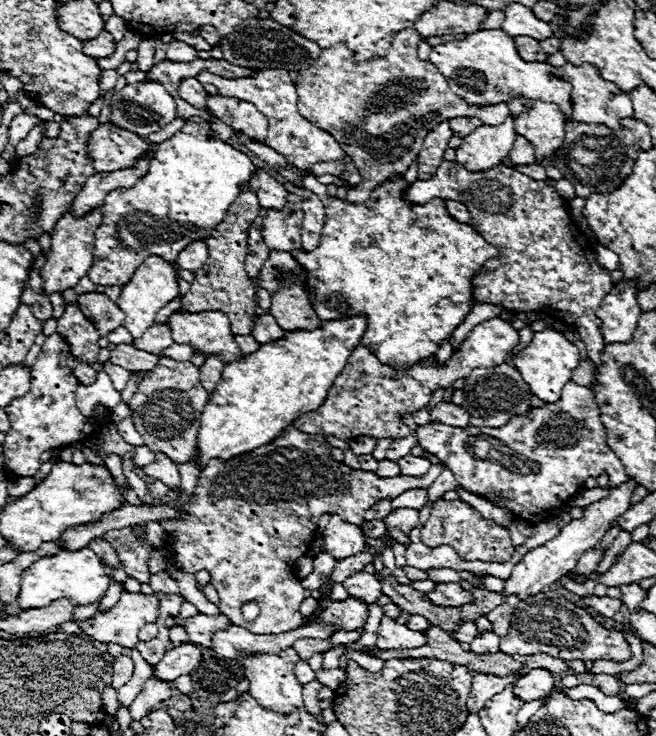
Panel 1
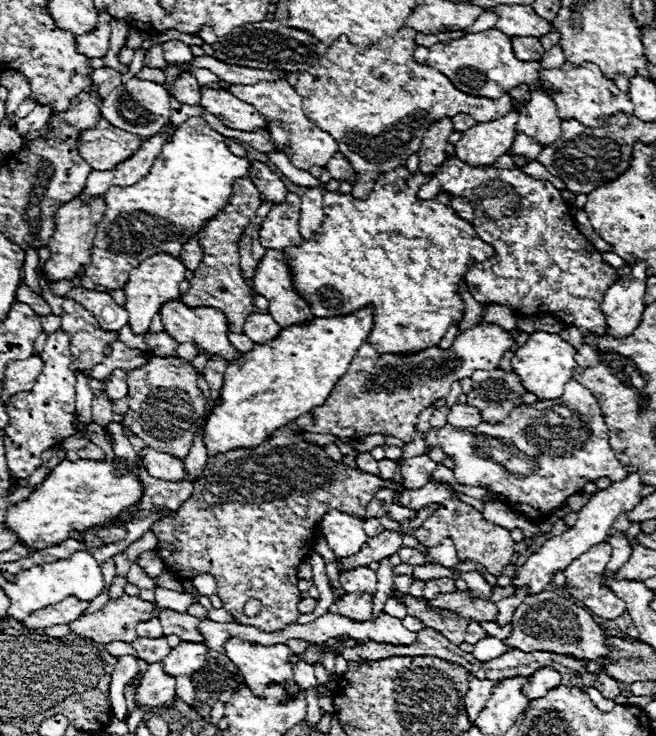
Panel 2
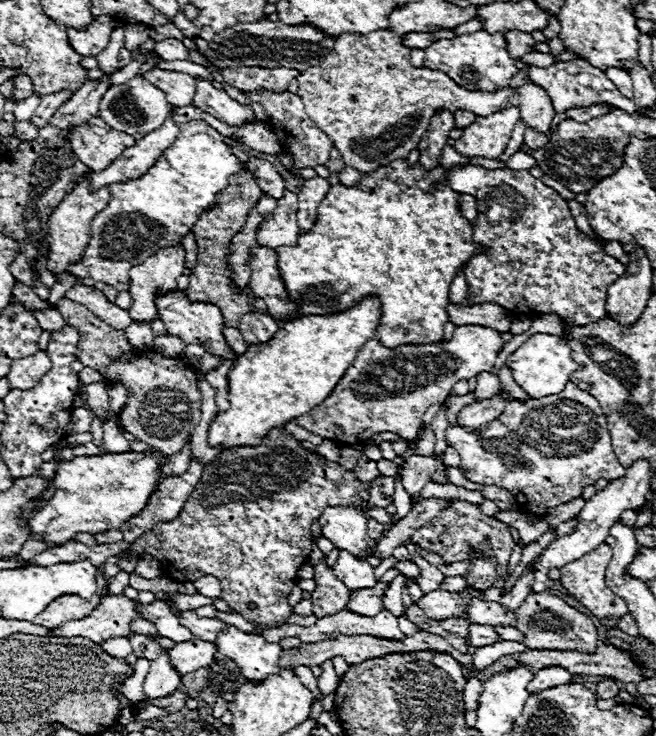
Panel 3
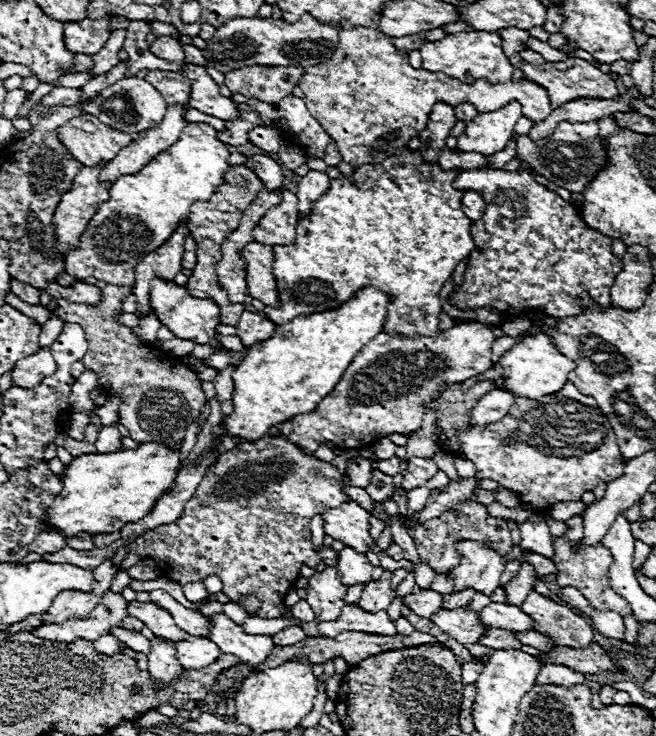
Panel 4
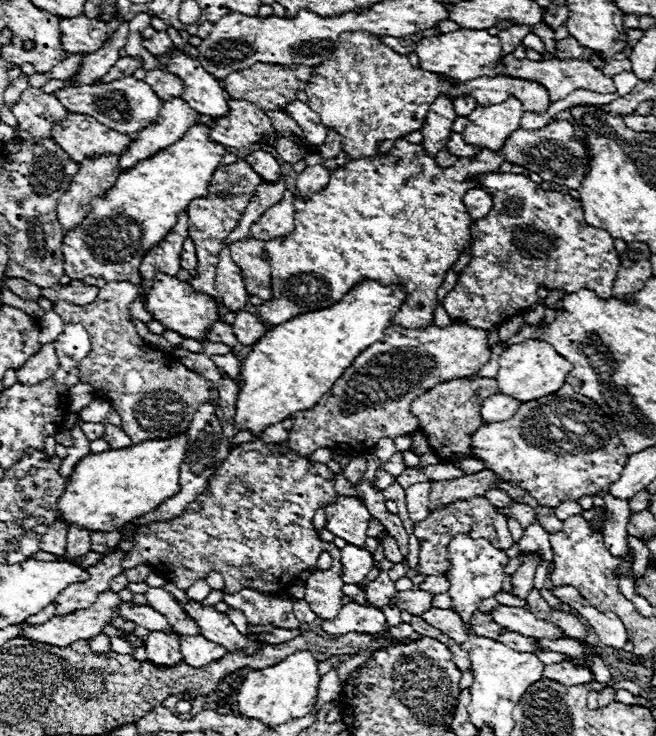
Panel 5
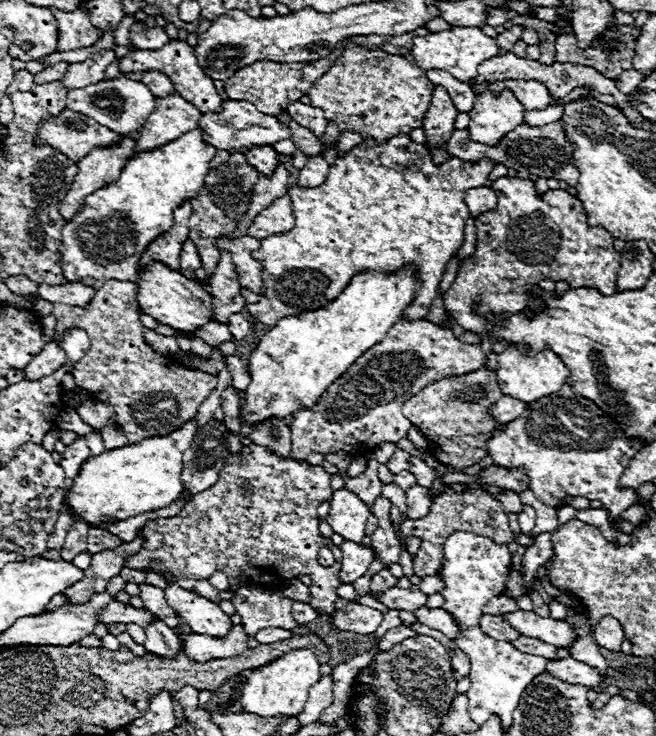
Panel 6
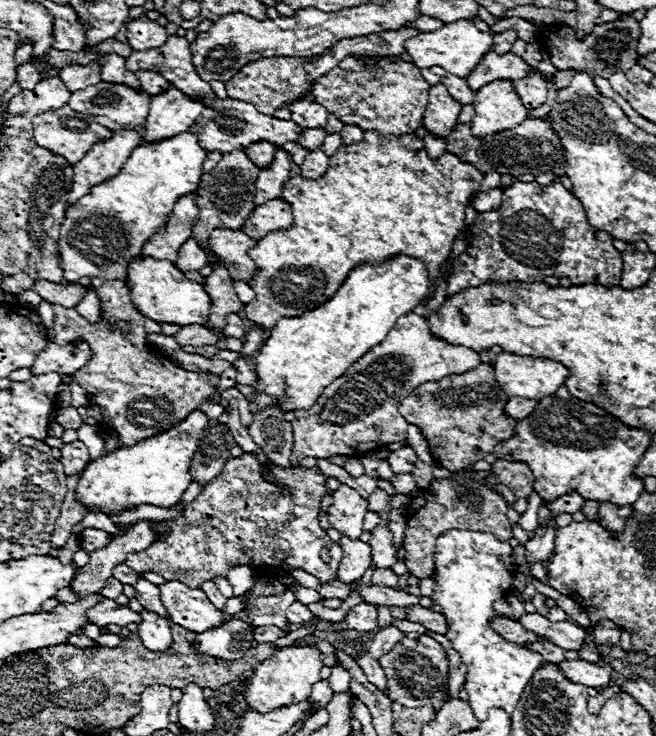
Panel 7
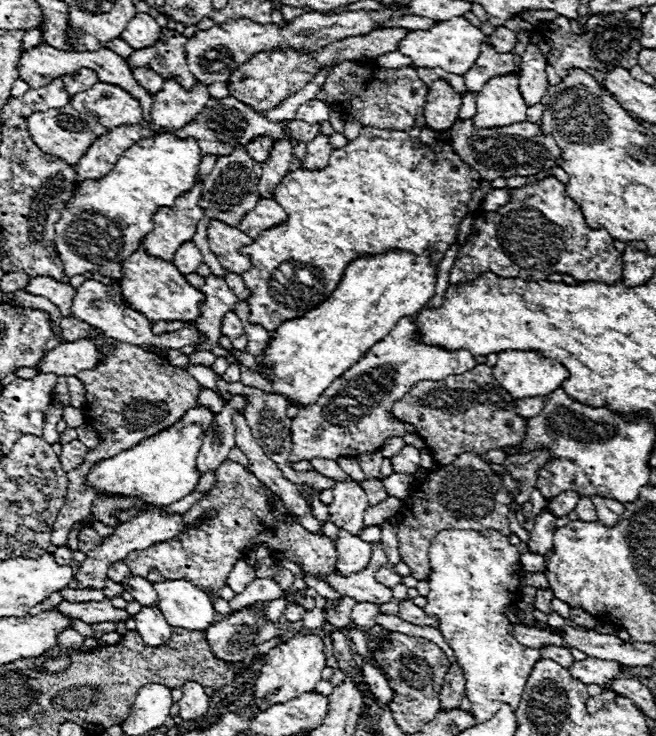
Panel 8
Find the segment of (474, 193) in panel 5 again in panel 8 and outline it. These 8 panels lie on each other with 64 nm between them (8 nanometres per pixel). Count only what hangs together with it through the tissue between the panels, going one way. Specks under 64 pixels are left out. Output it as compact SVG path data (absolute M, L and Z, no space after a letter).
M492 188L484 196L484 202L480 204L480 208L486 210L486 212L494 212L494 210L502 208L504 204L508 204L508 200L510 200L510 190L506 190L506 188Z

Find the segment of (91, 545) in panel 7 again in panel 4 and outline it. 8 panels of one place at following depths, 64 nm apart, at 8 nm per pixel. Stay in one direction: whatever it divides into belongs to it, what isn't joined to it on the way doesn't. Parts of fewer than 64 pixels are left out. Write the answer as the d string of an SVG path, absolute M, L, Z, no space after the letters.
M112 532L112 534L94 534L92 542L96 548L104 548L110 546L114 540L120 540L120 532Z

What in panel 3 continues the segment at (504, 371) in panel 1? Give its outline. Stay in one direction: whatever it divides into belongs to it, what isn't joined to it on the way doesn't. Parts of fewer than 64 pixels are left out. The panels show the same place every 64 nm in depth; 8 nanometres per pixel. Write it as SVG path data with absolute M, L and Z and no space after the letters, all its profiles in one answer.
M488 372L478 374L478 384L476 384L476 390L474 392L476 392L476 396L482 396L482 398L490 398L492 394L504 394L504 396L508 396L506 392L500 390L498 376L488 374Z

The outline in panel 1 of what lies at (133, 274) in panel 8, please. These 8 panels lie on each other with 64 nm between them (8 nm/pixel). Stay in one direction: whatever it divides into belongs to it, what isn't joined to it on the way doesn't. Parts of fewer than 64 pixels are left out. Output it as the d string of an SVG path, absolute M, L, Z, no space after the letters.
M178 310L168 316L168 326L174 342L190 344L200 354L220 354L220 360L226 364L244 356L234 342L228 316L220 310L200 314Z

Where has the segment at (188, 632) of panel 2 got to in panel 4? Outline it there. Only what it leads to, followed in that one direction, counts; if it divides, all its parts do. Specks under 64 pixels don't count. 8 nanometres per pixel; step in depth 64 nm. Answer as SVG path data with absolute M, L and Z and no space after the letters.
M134 600L134 602L128 604L128 614L130 614L132 618L140 620L140 622L142 622L148 630L152 630L156 636L168 638L168 640L172 640L172 642L180 642L180 640L184 640L184 638L188 636L184 630L180 630L180 628L174 624L172 616L170 616L166 610L158 608L158 606L152 604L152 602L140 604L140 602Z

